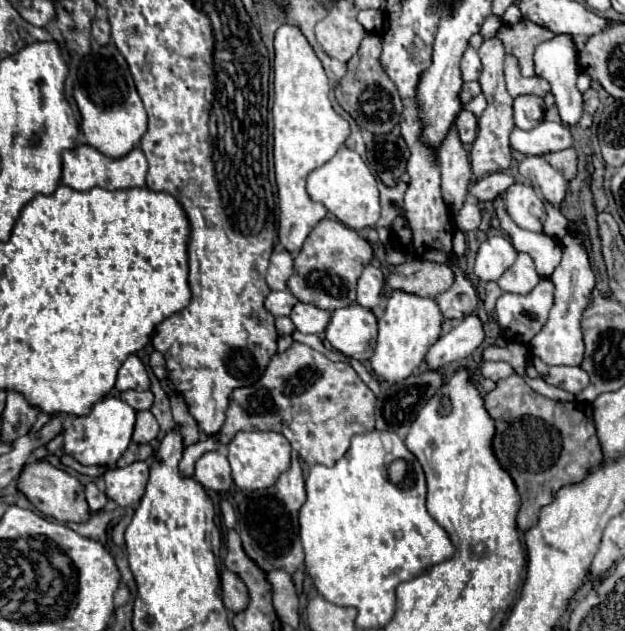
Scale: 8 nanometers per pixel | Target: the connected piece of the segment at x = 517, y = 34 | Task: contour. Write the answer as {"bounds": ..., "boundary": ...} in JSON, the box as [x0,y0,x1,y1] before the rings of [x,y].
{"bounds":[497,20,553,76],"boundary":[[[521,20],[517,24],[503,24],[497,32],[497,38],[501,38],[505,52],[515,56],[519,60],[519,68],[523,76],[535,76],[533,70],[533,50],[543,40],[551,38],[553,34],[545,30],[543,26],[537,26],[535,22]]]}

